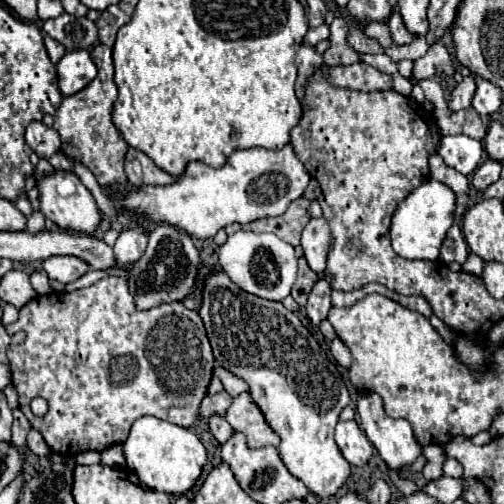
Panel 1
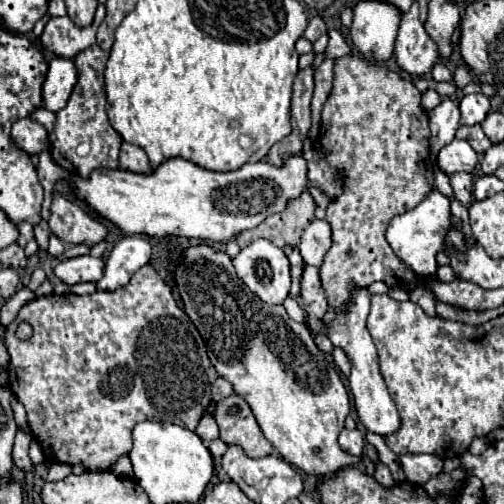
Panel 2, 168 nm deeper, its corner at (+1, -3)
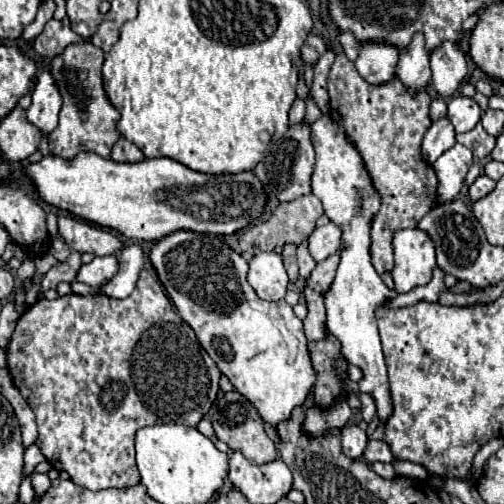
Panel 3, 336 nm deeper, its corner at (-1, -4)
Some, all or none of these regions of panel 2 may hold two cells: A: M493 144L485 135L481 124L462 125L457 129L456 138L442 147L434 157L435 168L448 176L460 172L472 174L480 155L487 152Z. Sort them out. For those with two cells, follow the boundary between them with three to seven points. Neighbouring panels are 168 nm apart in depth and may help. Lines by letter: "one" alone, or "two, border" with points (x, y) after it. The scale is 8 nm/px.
A: two, border (456, 138), (463, 138), (479, 156)

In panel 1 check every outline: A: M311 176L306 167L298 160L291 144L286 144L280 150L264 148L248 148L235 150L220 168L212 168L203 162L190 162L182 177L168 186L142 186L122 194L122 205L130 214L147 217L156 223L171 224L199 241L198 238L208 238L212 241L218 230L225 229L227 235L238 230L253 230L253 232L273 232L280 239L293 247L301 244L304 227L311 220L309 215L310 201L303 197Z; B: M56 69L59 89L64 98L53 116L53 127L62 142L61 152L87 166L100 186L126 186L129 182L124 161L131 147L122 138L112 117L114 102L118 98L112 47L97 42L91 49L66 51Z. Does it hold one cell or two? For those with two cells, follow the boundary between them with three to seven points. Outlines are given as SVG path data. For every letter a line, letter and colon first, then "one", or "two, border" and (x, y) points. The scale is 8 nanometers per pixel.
A: two, border (302, 197), (298, 197), (279, 215), (260, 217), (247, 223), (232, 222), (224, 228)
B: two, border (89, 49), (91, 59), (98, 68), (97, 73), (83, 88), (64, 97)

